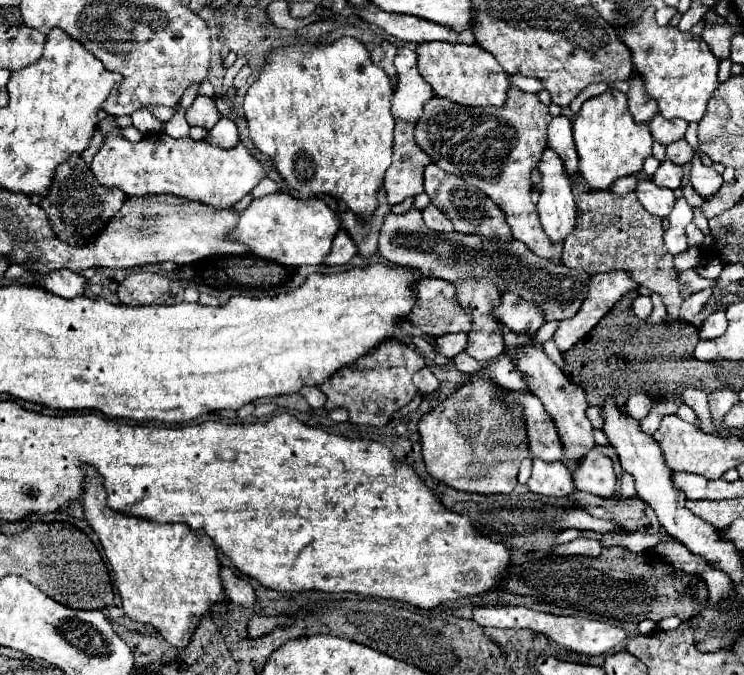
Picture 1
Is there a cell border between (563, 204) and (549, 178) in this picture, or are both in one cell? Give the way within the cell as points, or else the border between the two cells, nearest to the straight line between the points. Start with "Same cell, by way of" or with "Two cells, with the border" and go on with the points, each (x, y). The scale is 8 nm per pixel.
Same cell, by way of (561, 199)

